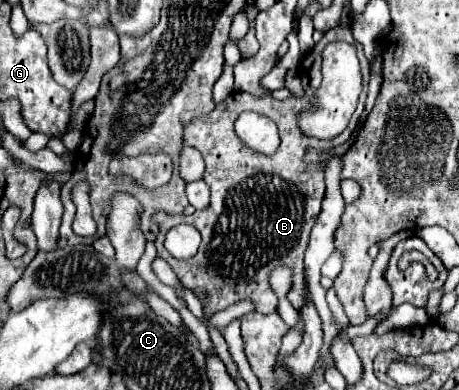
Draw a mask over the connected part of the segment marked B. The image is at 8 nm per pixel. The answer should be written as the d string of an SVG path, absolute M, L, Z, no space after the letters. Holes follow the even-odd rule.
M337 25L323 35L323 39L301 59L303 63L297 69L297 75L305 87L303 99L287 99L277 101L271 95L267 97L253 97L249 93L231 93L225 101L217 103L217 107L201 117L191 119L183 129L183 141L189 147L195 147L205 161L203 181L211 187L211 205L207 211L195 211L191 217L185 215L165 215L159 223L159 235L155 239L155 247L161 259L165 259L175 275L181 279L183 287L191 291L203 291L207 295L205 301L205 317L225 309L227 305L241 301L245 297L257 303L259 313L273 313L277 309L277 295L271 291L267 281L267 263L283 263L295 269L295 283L287 293L291 305L299 311L309 301L309 291L305 285L303 273L303 255L309 245L309 233L315 225L315 219L321 213L321 201L325 197L325 179L319 177L319 165L305 165L303 155L309 147L317 149L331 149L339 143L345 143L357 121L365 109L367 97L367 83L369 83L369 61L363 55L363 45L353 39L351 29ZM329 41L351 41L357 47L357 56L361 61L361 75L363 75L363 91L359 97L359 105L349 121L347 129L333 137L333 139L317 139L307 137L301 133L299 115L301 111L309 109L309 101L315 99L315 93L321 85L321 53ZM243 111L257 111L267 115L279 127L281 145L275 155L259 155L253 153L249 147L241 145L233 123ZM181 223L193 225L201 233L199 251L189 259L175 259L165 251L163 239L165 233Z

